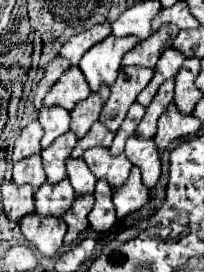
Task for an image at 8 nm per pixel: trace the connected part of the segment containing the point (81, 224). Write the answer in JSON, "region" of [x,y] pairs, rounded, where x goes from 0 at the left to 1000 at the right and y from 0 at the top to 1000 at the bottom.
{"region":[[[451,713],[441,721],[382,721],[363,735],[353,765],[304,794],[304,809],[333,824],[333,853],[324,853],[324,875],[314,875],[314,890],[333,904],[353,904],[382,882],[382,868],[431,846],[431,787],[441,787],[451,757],[461,757]]]}

